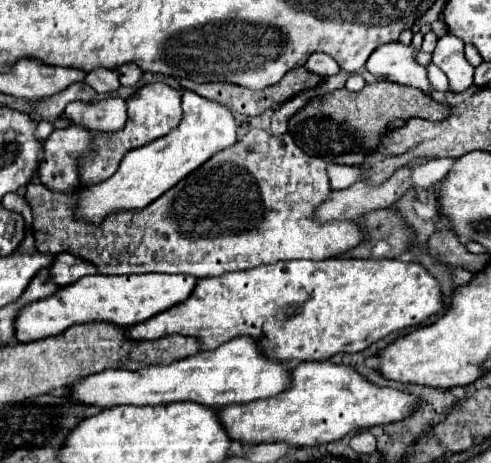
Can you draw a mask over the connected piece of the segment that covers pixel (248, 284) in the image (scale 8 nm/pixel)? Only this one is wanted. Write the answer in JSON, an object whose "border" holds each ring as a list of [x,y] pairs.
{"border":[[[326,258],[326,260],[280,260],[248,270],[228,272],[198,280],[194,294],[170,310],[126,330],[130,338],[158,340],[170,334],[200,338],[200,350],[214,350],[238,336],[256,338],[270,356],[280,360],[330,360],[334,354],[362,352],[384,336],[418,326],[444,310],[440,282],[418,262],[400,260],[362,260],[362,258]]]}

